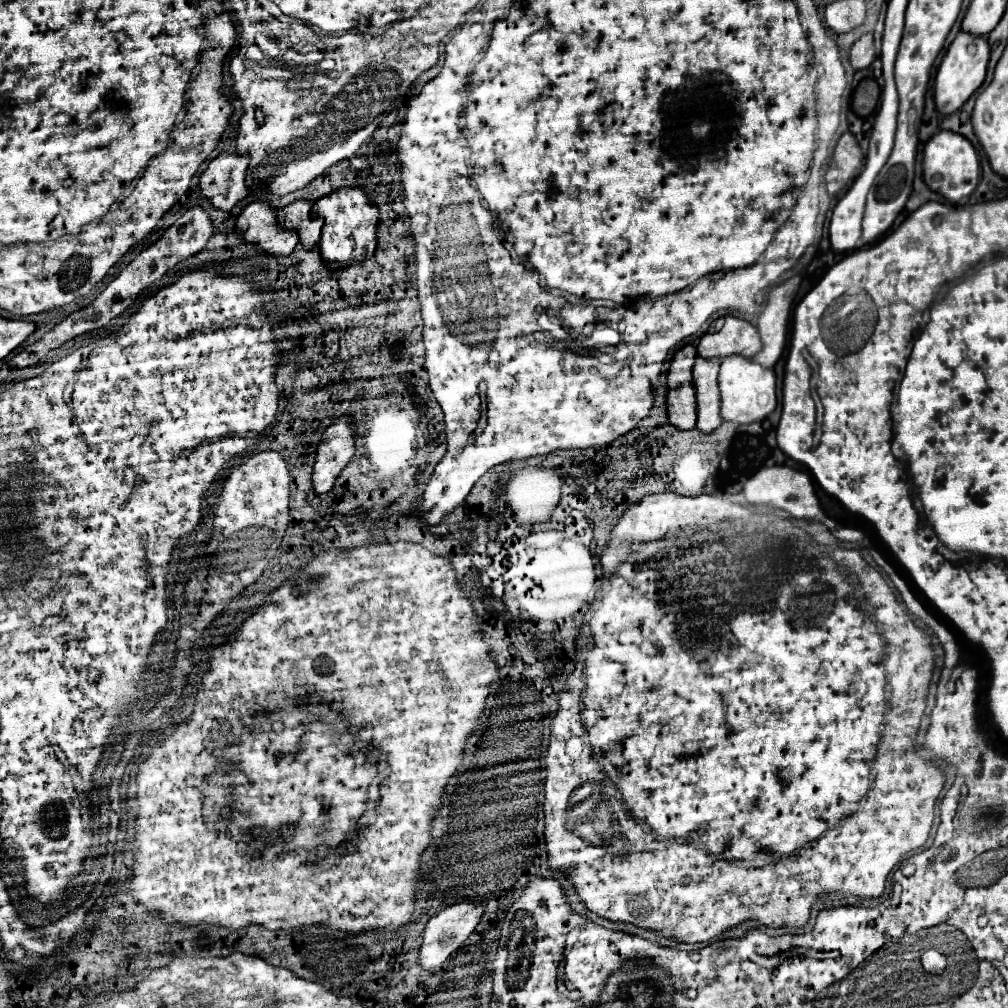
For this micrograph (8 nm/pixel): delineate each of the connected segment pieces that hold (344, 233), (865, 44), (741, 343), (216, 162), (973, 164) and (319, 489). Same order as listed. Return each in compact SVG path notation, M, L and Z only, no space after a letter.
M342 188L316 200L312 204L312 218L320 218L324 222L318 250L330 270L340 270L354 262L364 262L374 256L378 208L368 200L368 196L360 188Z
M864 34L860 40L854 42L852 50L850 50L850 64L856 70L868 68L876 58L876 50L874 50L874 38L872 34Z
M724 316L714 324L700 338L696 346L696 354L700 358L712 360L712 358L726 358L732 354L752 358L754 354L760 352L762 342L760 342L758 330L750 322L734 316Z
M220 154L208 164L208 170L200 176L198 186L214 208L230 212L248 196L248 188L244 186L248 162L248 156Z
M940 130L934 134L924 146L924 160L922 160L922 178L926 186L938 194L942 194L948 202L956 204L962 198L970 196L980 178L980 162L974 146L960 134Z
M342 416L336 424L326 428L326 432L322 434L322 440L316 448L316 462L314 462L314 472L312 472L312 490L308 494L308 500L312 500L314 496L330 492L336 476L352 460L352 454L354 454L354 426L348 422L348 416Z

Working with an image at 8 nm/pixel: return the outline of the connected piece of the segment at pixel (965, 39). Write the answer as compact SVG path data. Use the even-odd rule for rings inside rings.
M960 32L956 36L956 40L950 44L950 48L946 50L942 64L938 66L936 72L936 82L934 82L934 102L936 102L936 110L942 116L950 116L956 110L962 108L962 104L982 86L984 78L986 78L986 68L988 68L988 58L990 58L990 46L986 42L986 36L972 36L966 32ZM968 46L976 46L974 52L968 50Z

